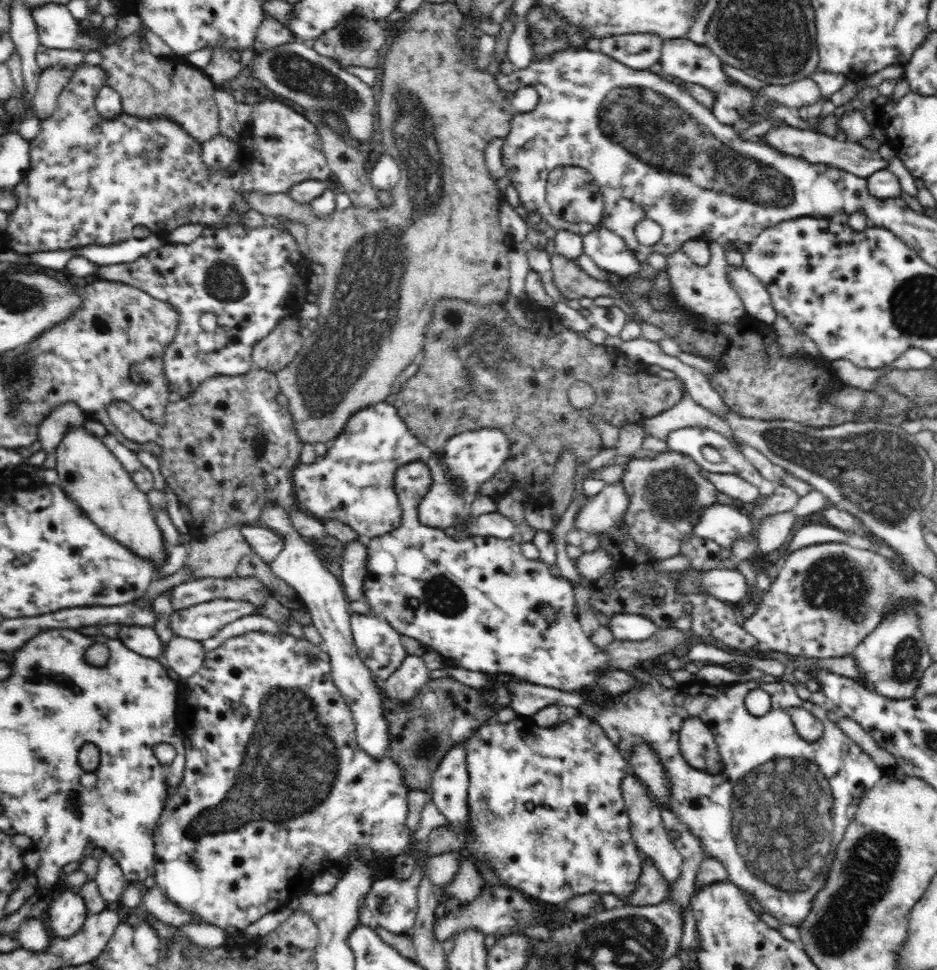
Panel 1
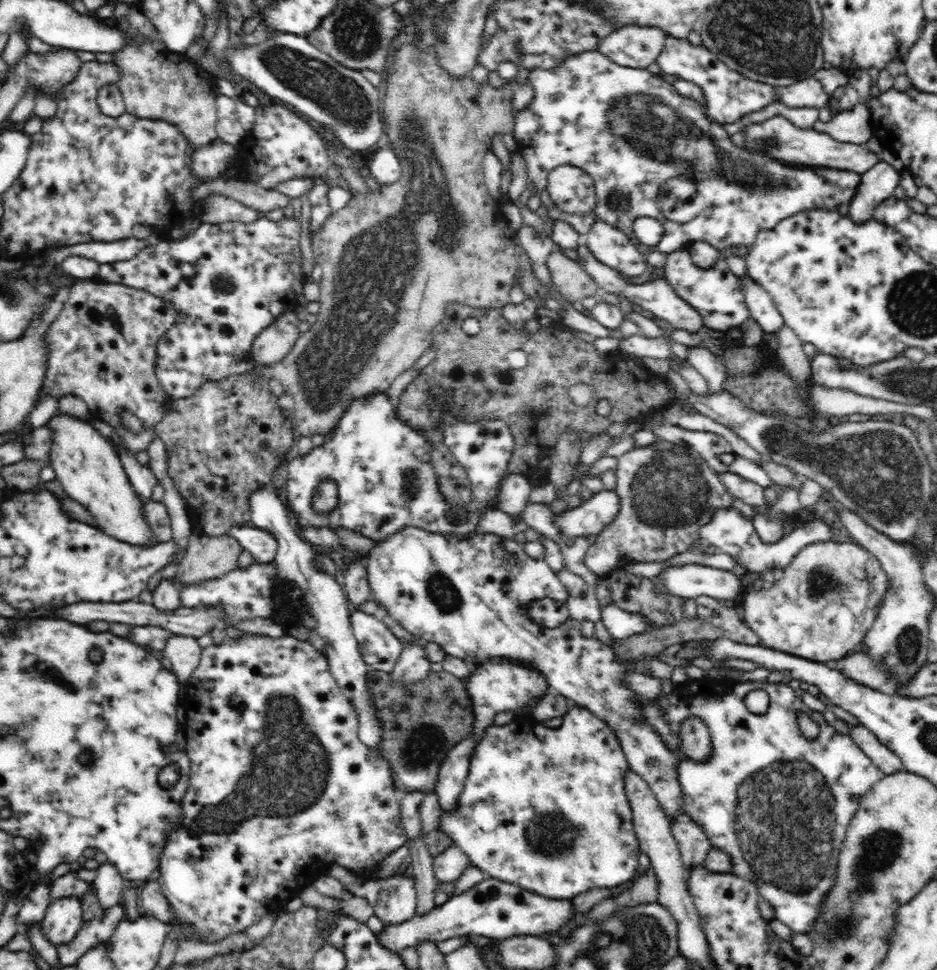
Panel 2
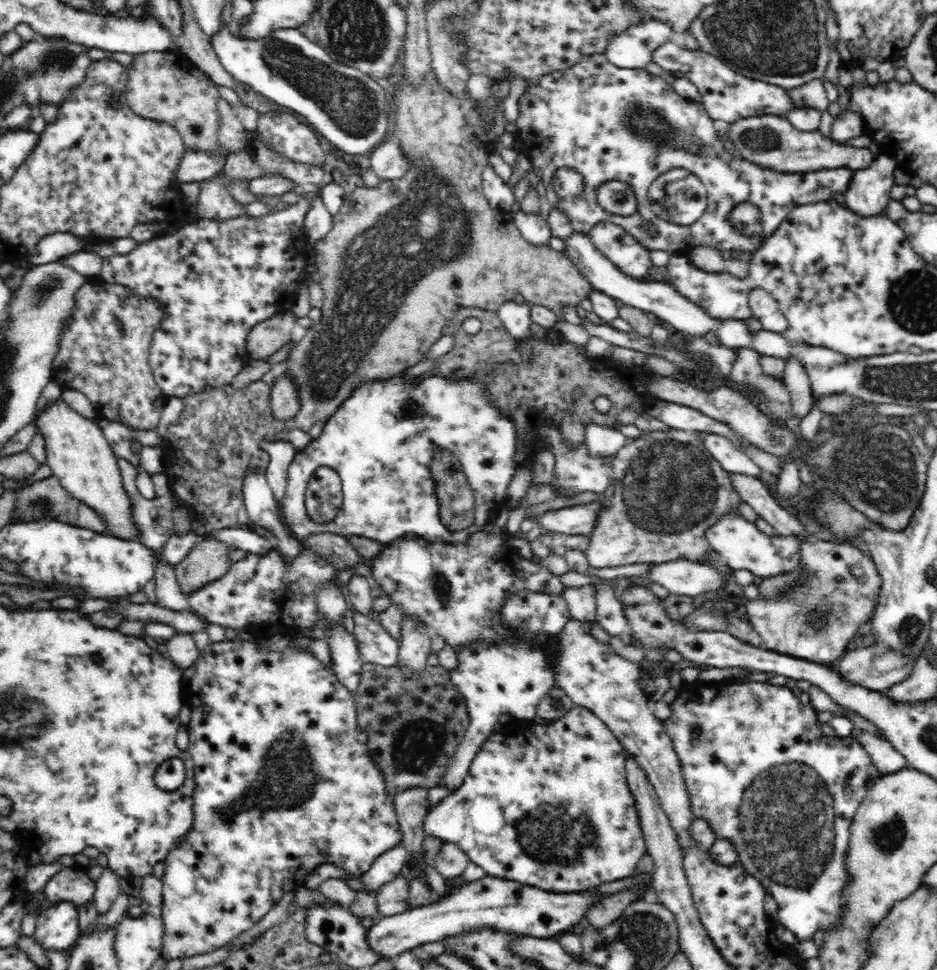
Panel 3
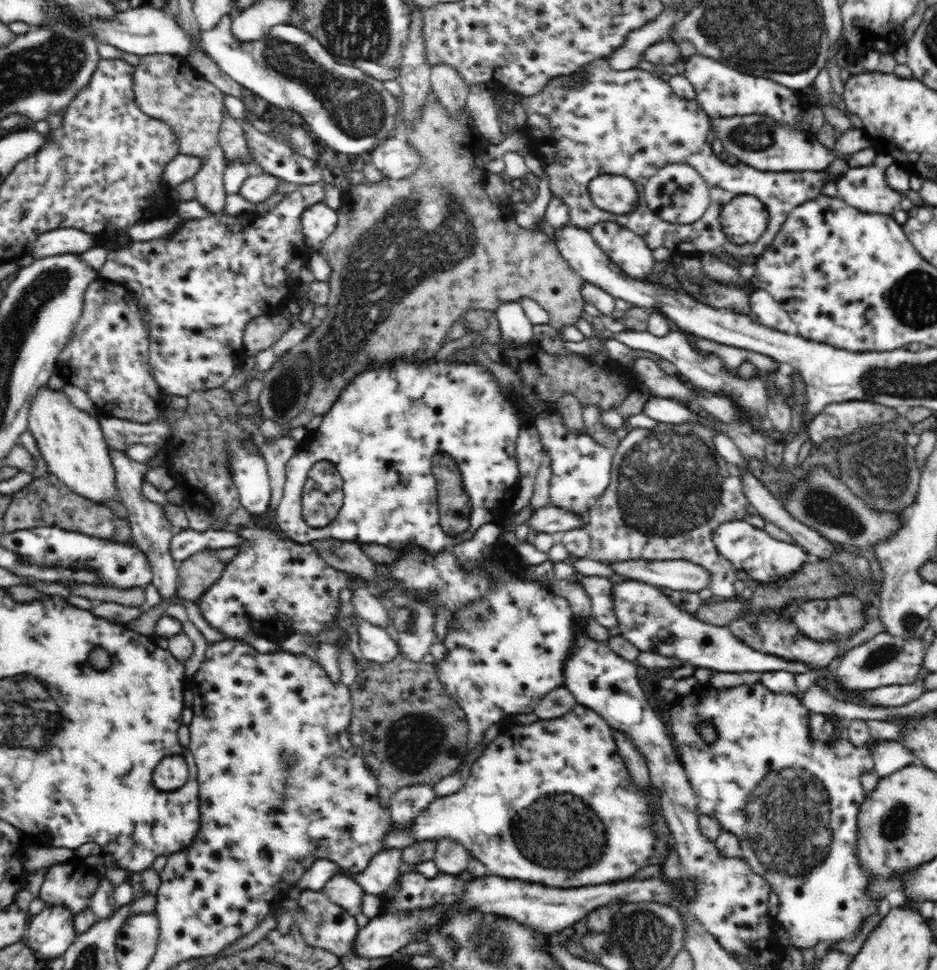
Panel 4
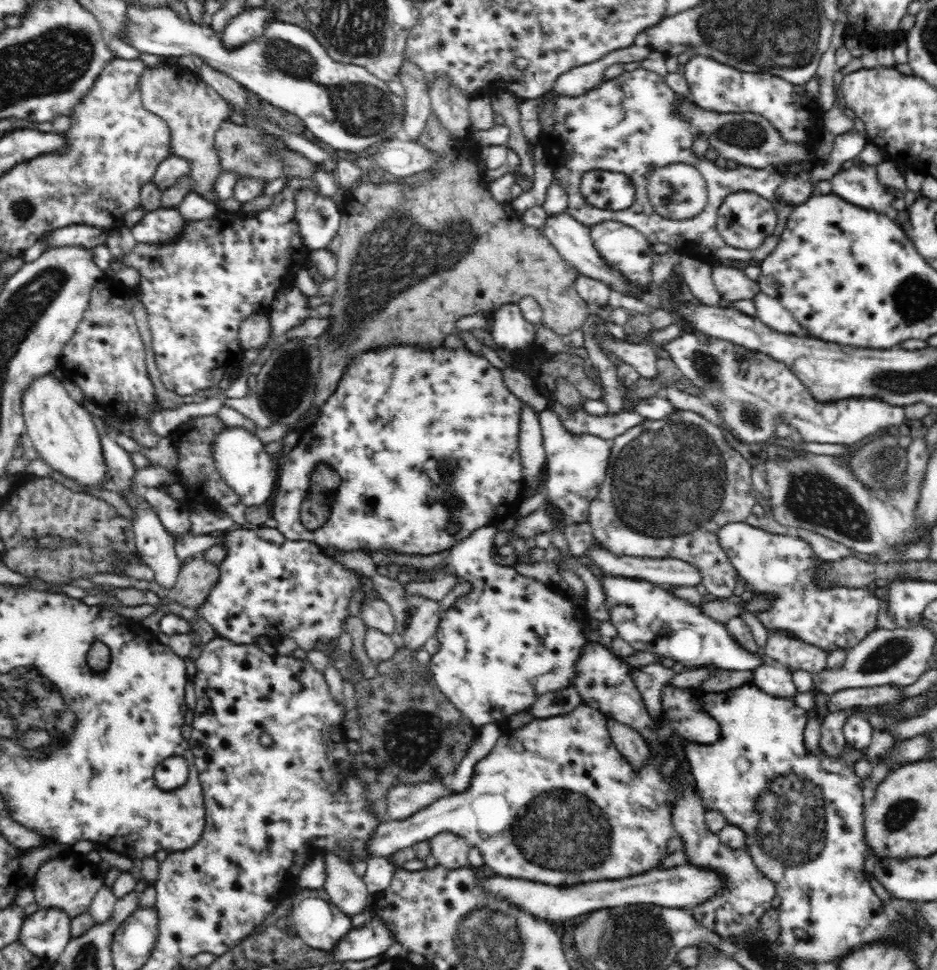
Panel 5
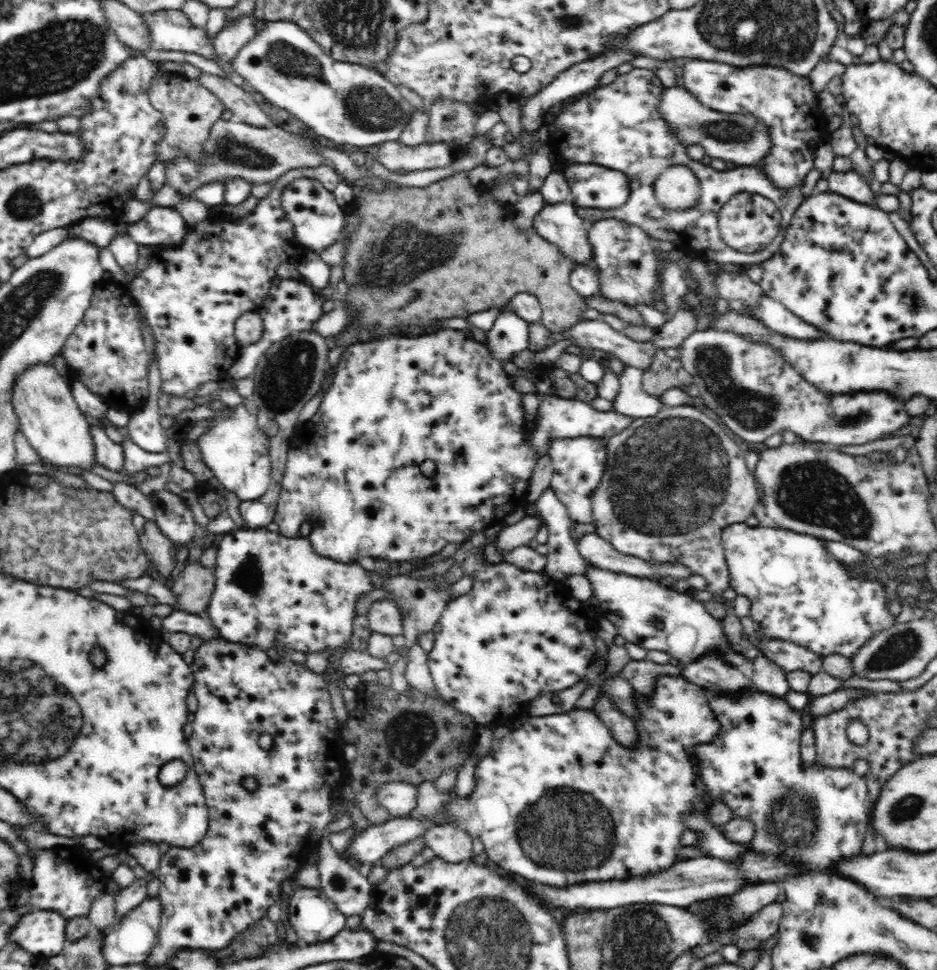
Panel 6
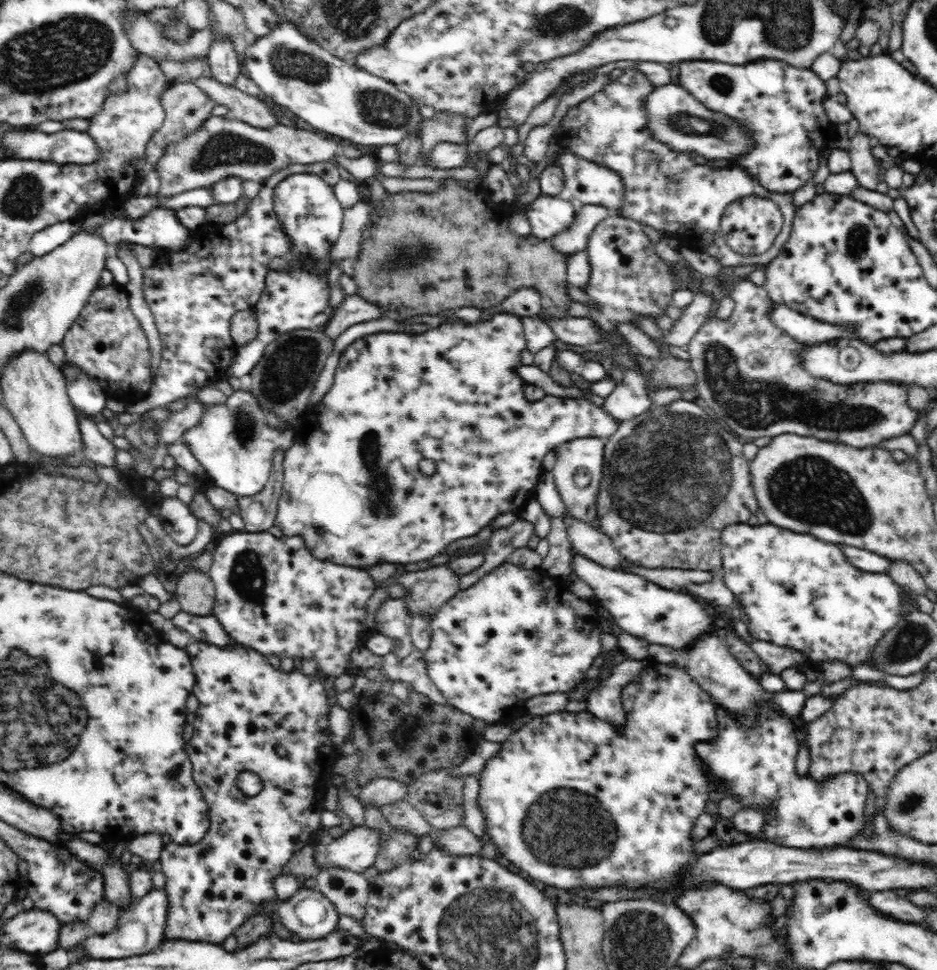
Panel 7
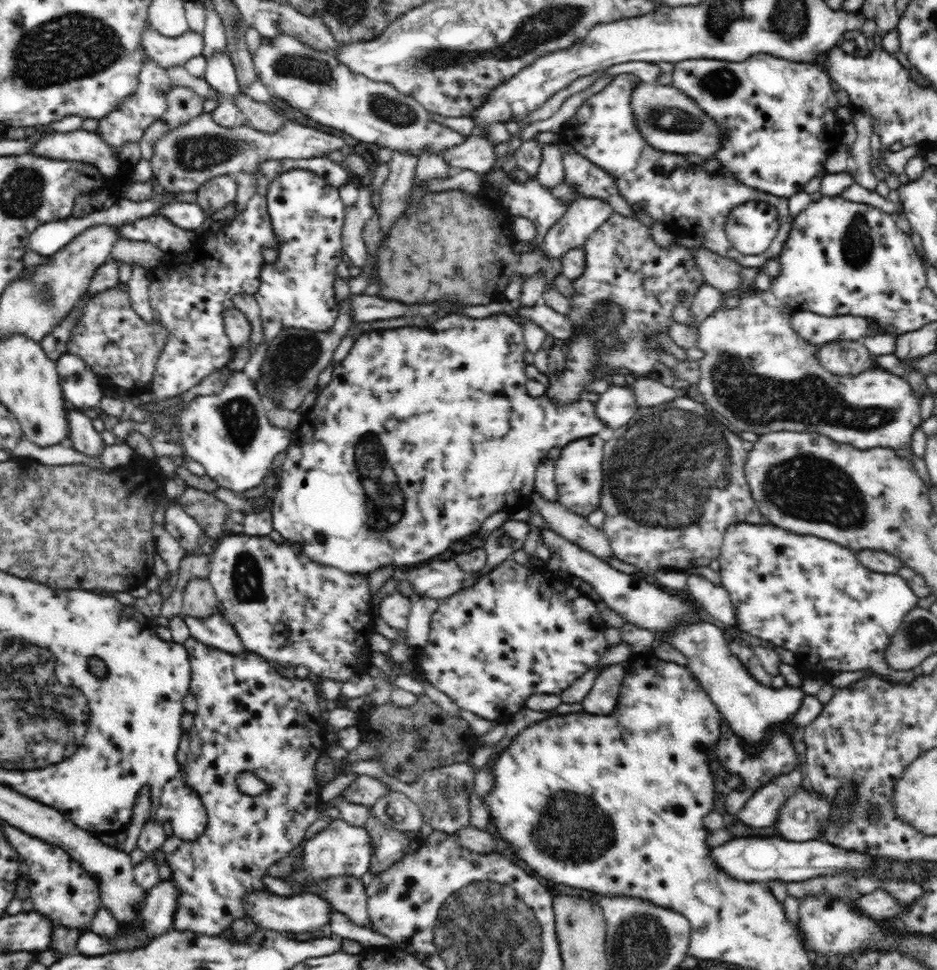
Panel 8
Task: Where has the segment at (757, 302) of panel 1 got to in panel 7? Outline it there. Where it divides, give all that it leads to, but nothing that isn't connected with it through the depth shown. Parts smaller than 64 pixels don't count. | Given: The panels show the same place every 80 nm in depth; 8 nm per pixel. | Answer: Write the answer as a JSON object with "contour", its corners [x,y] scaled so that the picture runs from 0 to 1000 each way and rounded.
{"contour":[[[826,312],[822,318],[822,331],[847,351],[860,356],[875,355],[890,349],[911,349],[915,342],[906,336],[877,333],[868,327],[860,327],[841,315]]]}

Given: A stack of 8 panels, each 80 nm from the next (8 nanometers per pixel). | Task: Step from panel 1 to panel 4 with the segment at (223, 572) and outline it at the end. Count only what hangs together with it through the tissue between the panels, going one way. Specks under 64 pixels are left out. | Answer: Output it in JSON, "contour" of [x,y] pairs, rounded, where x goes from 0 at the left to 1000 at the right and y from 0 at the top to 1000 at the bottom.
{"contour":[[[215,567],[192,579],[188,606],[190,618],[209,621],[237,594],[240,580],[231,574],[228,568]]]}

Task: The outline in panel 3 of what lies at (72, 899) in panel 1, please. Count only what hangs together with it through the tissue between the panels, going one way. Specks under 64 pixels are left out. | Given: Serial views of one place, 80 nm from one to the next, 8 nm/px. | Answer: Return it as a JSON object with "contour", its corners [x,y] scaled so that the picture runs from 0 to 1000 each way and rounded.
{"contour":[[[66,929],[65,931],[57,931],[48,938],[41,942],[38,949],[38,961],[34,965],[47,979],[66,980],[75,974],[81,973],[88,960],[83,957],[83,936],[79,931]]]}

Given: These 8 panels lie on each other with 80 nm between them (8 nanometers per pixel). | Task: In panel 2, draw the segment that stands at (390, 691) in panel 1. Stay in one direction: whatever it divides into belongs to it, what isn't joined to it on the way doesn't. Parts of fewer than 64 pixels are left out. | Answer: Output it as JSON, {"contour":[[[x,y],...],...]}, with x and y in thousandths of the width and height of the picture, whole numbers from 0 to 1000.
{"contour":[[[431,663],[429,675],[417,694],[420,704],[438,706],[451,701],[459,693],[460,685],[453,669],[444,663]]]}

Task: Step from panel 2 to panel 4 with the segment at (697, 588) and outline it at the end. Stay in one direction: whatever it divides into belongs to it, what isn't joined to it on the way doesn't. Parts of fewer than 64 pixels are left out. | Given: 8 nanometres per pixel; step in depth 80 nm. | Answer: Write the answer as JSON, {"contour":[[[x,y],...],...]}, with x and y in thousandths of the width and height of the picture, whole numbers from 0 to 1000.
{"contour":[[[668,577],[649,581],[655,592],[696,604],[745,610],[756,606],[758,593],[753,586],[735,577]]]}

